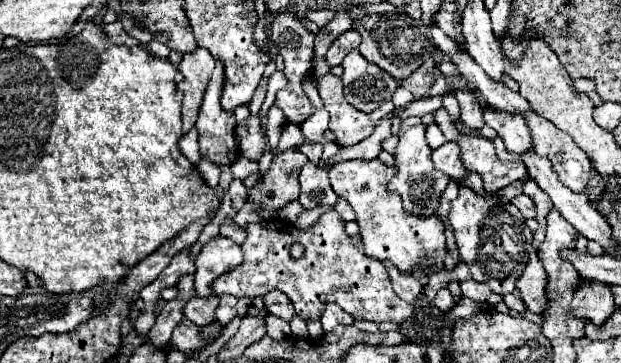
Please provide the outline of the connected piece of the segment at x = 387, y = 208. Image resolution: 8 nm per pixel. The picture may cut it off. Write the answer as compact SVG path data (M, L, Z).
M375 158L339 162L331 166L329 178L335 194L345 198L357 214L365 254L381 262L391 262L405 274L429 278L445 268L445 228L437 212L431 216L417 216L403 208L403 200L399 198L399 194L387 188L395 174L395 166L385 166Z

